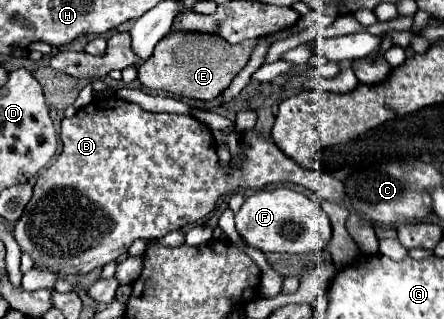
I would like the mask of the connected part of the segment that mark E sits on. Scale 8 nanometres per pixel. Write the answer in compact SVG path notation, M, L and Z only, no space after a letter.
M170 31L154 49L154 55L138 65L138 79L144 87L154 91L166 91L180 97L212 101L216 99L236 77L236 73L248 63L258 39L248 39L238 45L230 45L220 35L204 35L190 31Z

